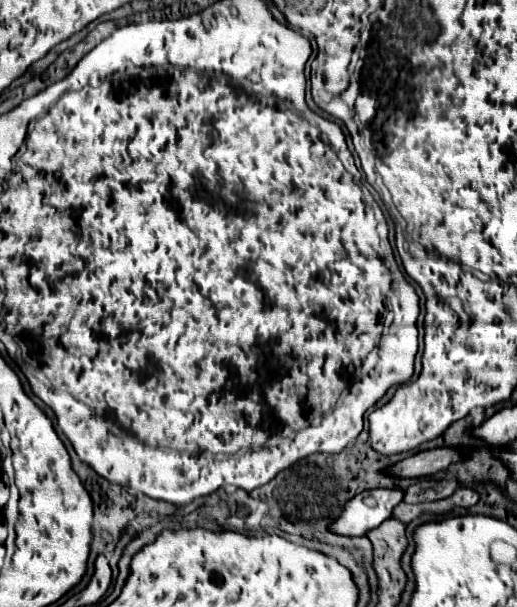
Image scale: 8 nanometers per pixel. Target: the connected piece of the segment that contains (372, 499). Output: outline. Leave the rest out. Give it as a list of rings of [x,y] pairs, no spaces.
[[[401,489],[363,491],[345,503],[341,515],[329,523],[329,531],[343,537],[361,537],[389,519],[393,507],[399,505],[401,499]]]

